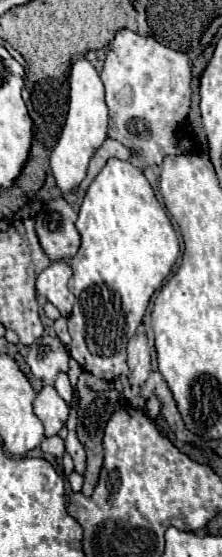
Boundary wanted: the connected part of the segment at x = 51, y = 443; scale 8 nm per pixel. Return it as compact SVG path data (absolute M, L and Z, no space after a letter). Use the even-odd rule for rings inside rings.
M59 435L47 437L47 439L41 443L41 449L43 449L43 453L49 453L49 455L53 455L53 457L63 457L63 455L65 455L63 439L61 439Z

